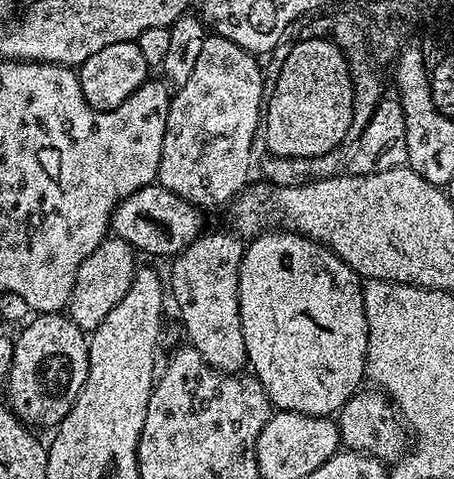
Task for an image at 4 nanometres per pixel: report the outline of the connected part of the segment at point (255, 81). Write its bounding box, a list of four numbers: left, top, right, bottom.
[156,34,266,210]

